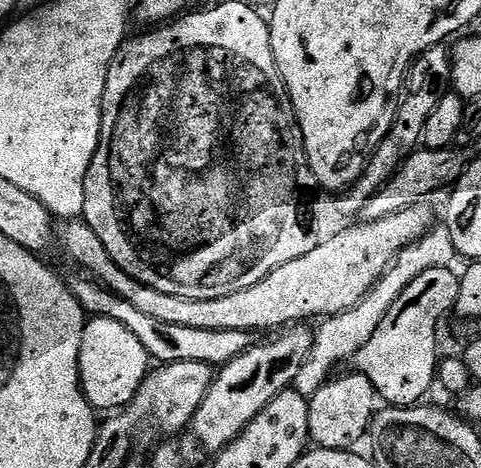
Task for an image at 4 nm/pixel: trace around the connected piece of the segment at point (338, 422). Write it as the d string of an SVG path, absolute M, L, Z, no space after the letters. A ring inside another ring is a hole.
M354 370L348 376L336 375L309 397L309 430L311 440L320 448L351 450L359 439L368 435L377 411L377 393L373 382Z

